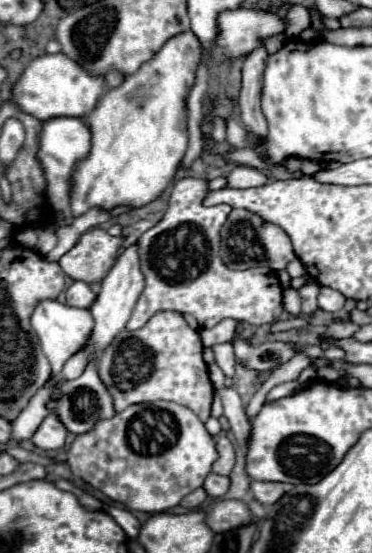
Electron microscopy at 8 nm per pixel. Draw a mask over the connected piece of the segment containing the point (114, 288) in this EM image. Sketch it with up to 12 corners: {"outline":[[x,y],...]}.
{"outline":[[138,244],[100,282],[88,346],[58,378],[78,378],[124,330],[144,288]]}

